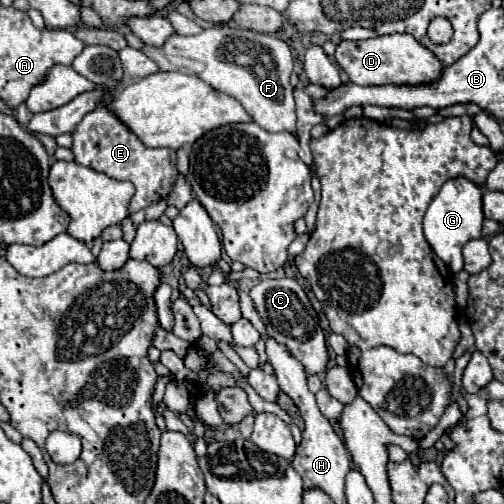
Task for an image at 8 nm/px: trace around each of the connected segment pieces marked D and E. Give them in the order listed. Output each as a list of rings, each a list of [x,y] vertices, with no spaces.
[[[381,35],[367,41],[341,41],[335,61],[355,85],[431,85],[441,79],[443,63],[413,35]]]
[[[101,101],[93,111],[89,111],[83,121],[73,131],[73,155],[75,163],[91,167],[95,171],[107,173],[113,179],[129,179],[135,185],[135,195],[131,199],[131,211],[139,211],[157,203],[169,195],[177,181],[177,151],[175,149],[151,149],[115,115],[109,111],[109,101]]]

